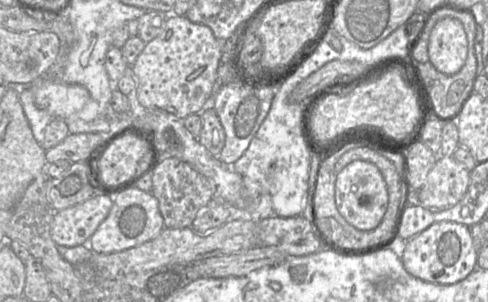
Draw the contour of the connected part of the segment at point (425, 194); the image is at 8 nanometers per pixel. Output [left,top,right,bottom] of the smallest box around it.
[419,155,470,209]

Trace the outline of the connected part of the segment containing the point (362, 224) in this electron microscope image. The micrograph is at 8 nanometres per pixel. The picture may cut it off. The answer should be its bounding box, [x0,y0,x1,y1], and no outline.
[335,160,389,230]

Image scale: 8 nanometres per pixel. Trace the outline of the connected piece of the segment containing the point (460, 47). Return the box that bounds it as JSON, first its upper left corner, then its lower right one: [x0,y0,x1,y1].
[428,17,468,75]

